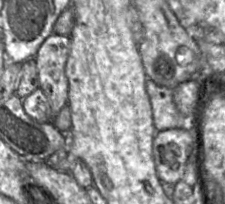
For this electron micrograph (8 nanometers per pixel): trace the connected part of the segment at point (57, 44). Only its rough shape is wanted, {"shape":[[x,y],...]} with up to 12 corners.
{"shape":[[52,33],[34,57],[53,117],[68,103],[69,36]]}

